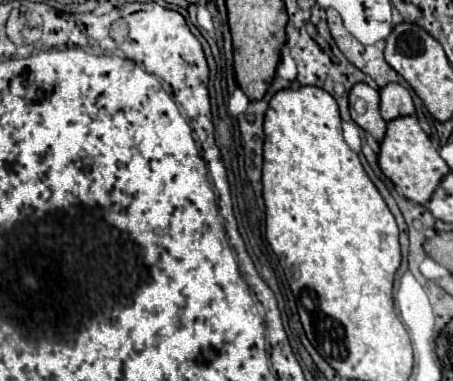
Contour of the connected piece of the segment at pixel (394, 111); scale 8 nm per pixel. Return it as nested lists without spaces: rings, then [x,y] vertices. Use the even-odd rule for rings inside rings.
[[[389,83],[379,91],[381,91],[381,115],[385,121],[415,113],[411,93],[399,83]]]

